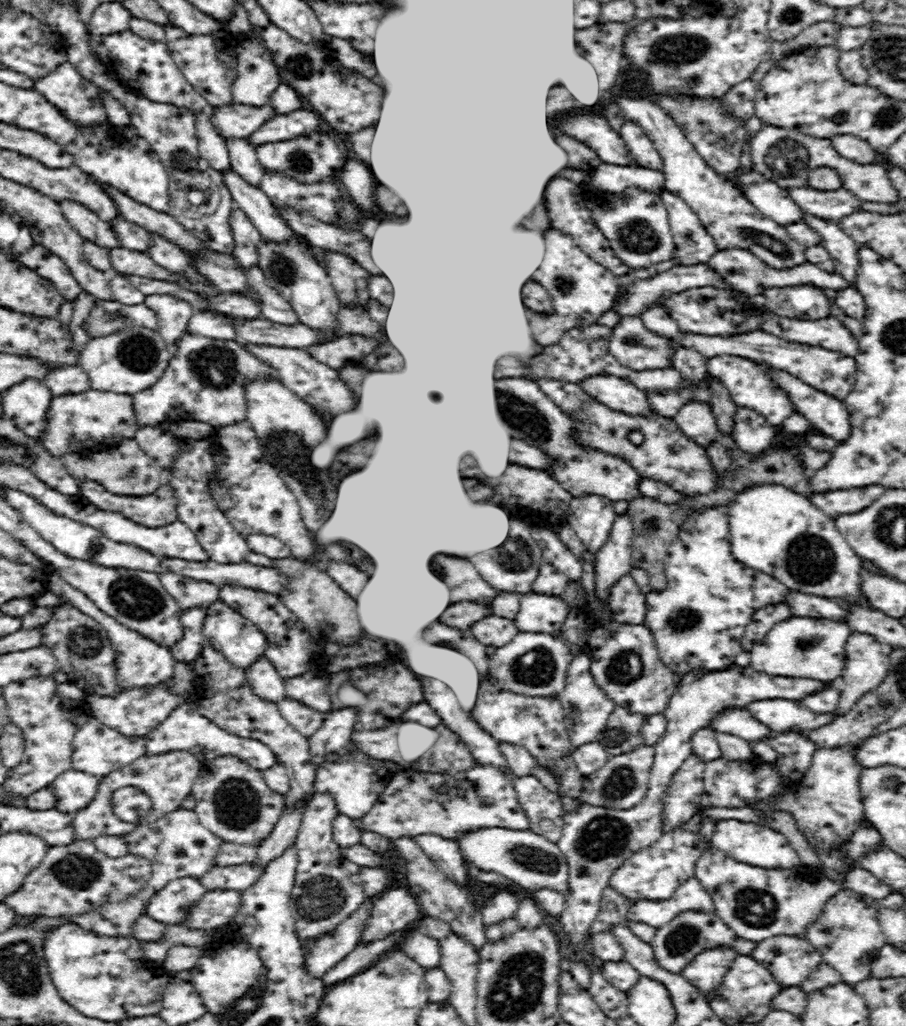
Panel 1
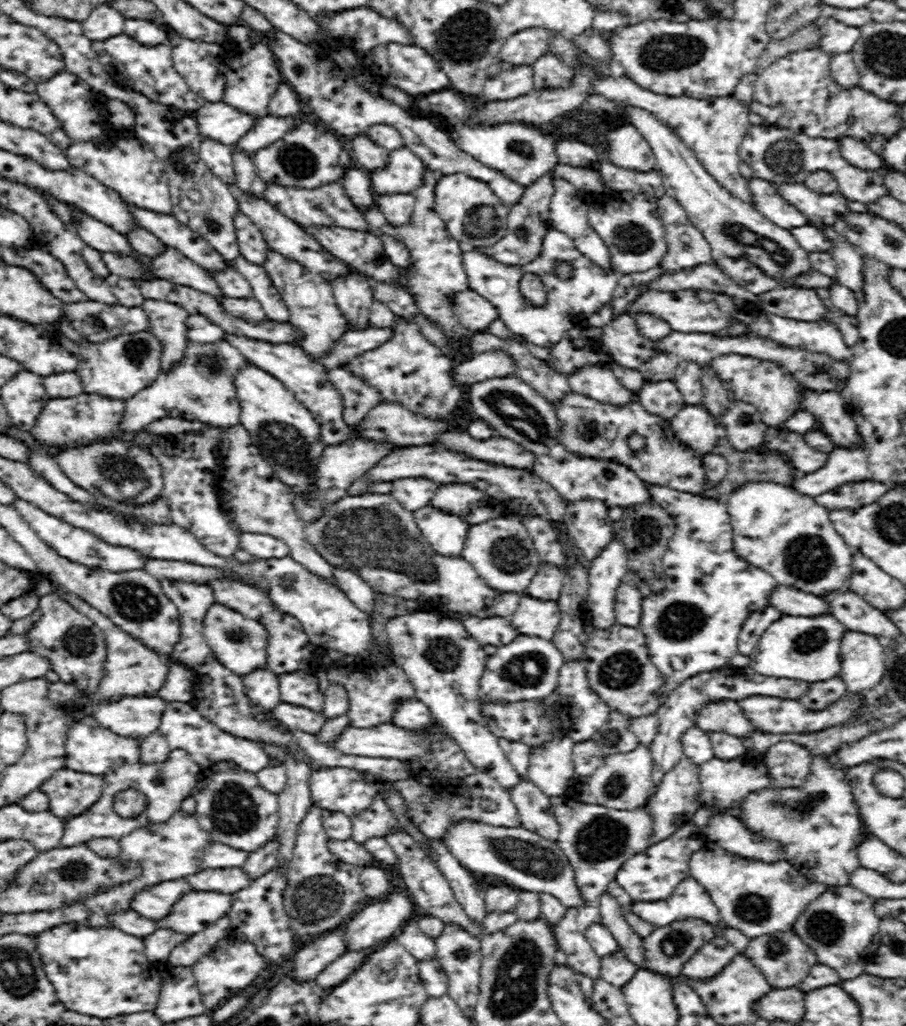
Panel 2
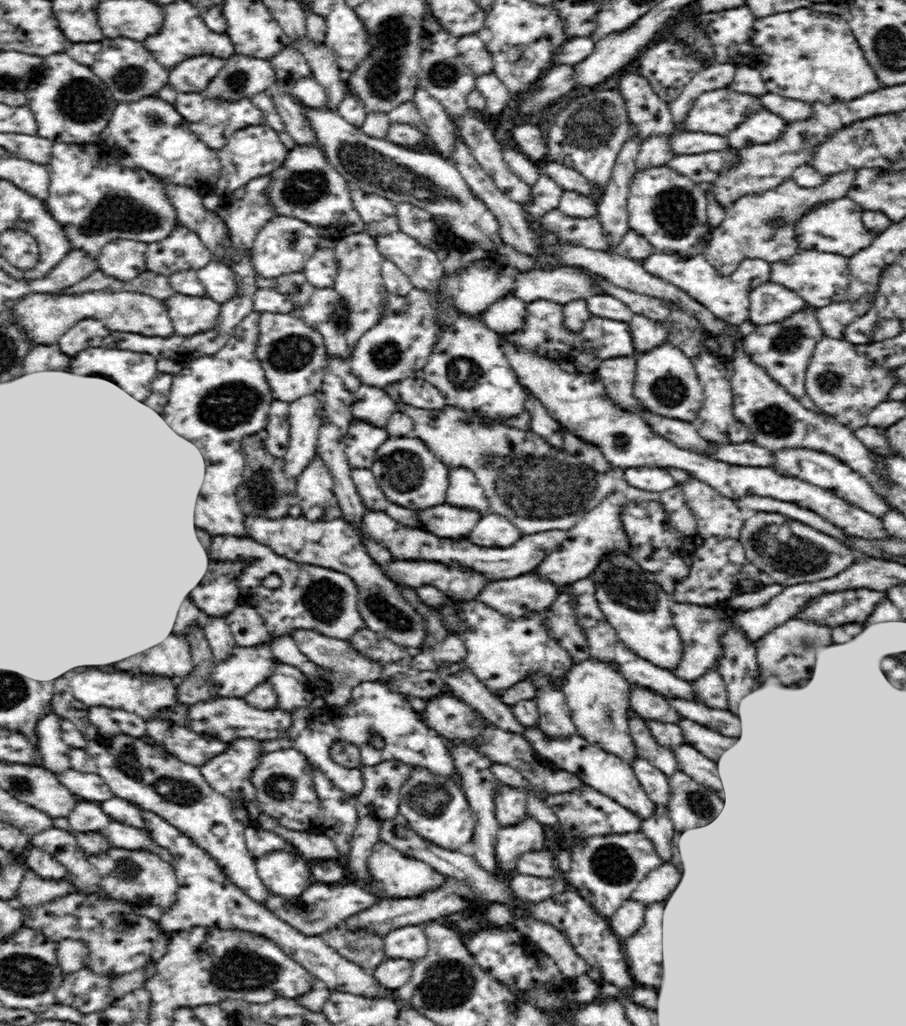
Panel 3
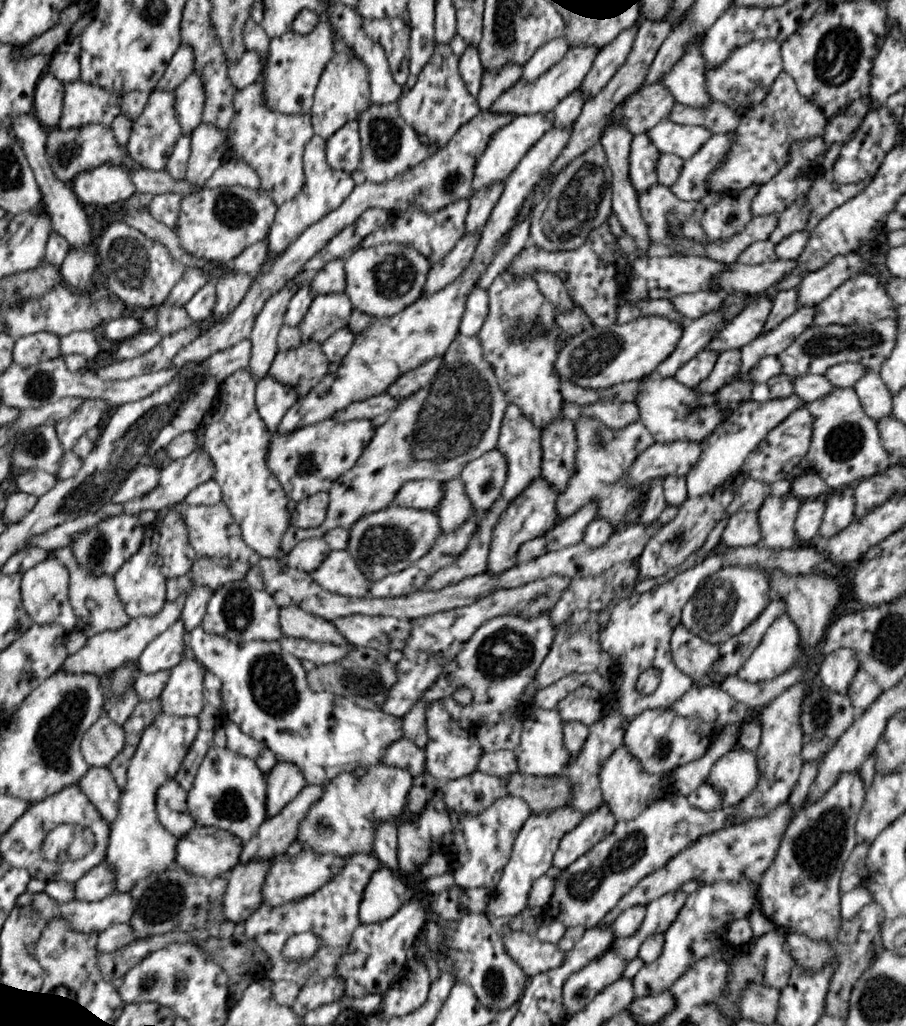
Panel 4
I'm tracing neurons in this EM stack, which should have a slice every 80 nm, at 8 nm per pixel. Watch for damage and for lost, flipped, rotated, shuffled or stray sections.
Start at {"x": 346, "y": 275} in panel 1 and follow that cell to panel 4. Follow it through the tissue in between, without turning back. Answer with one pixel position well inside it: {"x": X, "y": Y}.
{"x": 673, "y": 459}

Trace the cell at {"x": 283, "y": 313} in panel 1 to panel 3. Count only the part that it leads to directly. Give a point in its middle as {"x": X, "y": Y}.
{"x": 647, "y": 748}

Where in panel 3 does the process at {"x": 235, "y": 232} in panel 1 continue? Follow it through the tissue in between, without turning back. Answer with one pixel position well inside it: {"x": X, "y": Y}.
{"x": 654, "y": 784}

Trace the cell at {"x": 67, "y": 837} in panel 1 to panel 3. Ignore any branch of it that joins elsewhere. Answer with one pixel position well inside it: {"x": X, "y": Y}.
{"x": 891, "y": 193}

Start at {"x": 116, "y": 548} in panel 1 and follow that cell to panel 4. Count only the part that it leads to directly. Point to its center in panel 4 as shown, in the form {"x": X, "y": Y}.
{"x": 506, "y": 149}

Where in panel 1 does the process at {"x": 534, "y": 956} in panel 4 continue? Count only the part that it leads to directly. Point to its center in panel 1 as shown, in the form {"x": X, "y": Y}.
{"x": 845, "y": 252}

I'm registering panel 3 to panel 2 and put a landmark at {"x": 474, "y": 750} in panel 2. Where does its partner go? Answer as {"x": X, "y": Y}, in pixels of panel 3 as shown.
{"x": 431, "y": 276}

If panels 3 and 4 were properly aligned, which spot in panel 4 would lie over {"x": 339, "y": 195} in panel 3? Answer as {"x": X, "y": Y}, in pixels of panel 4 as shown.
{"x": 114, "y": 521}

